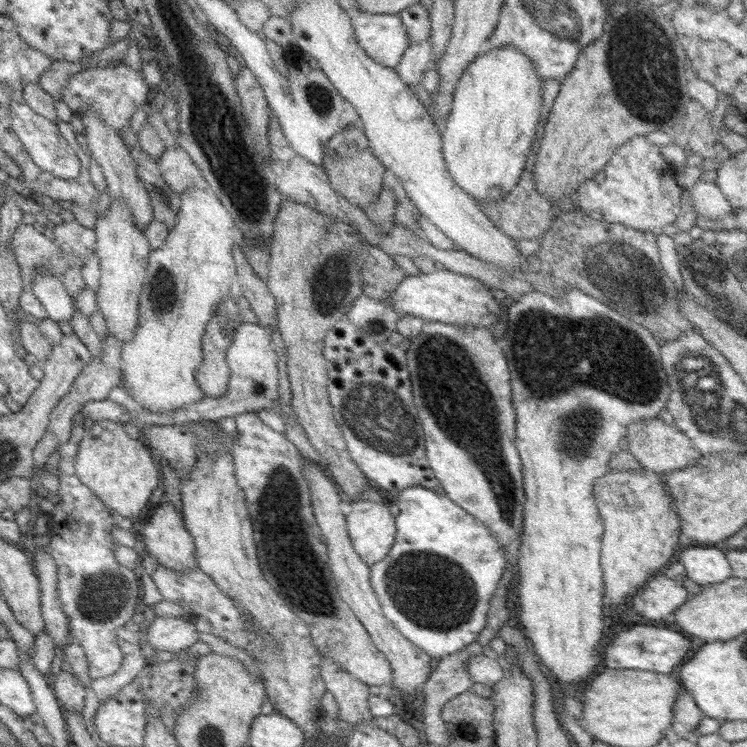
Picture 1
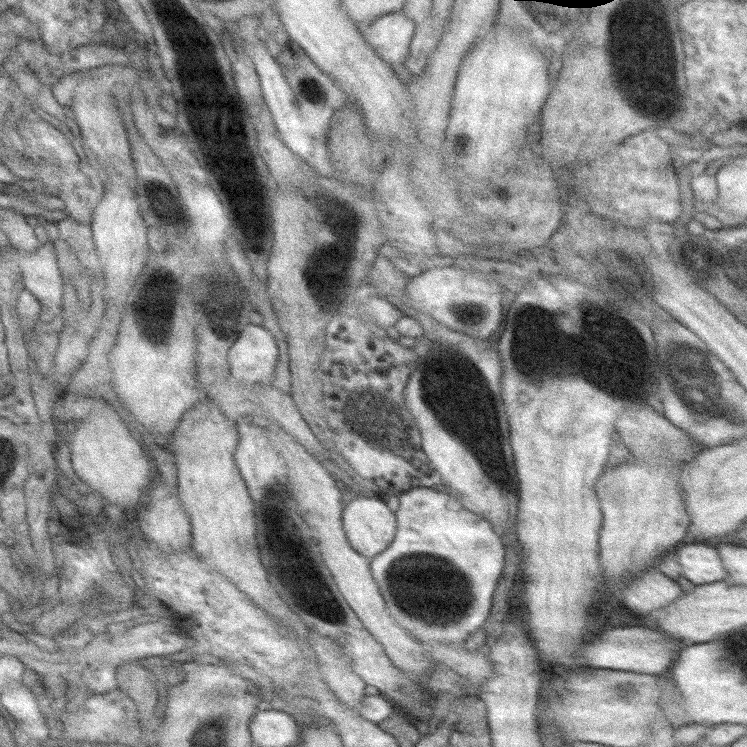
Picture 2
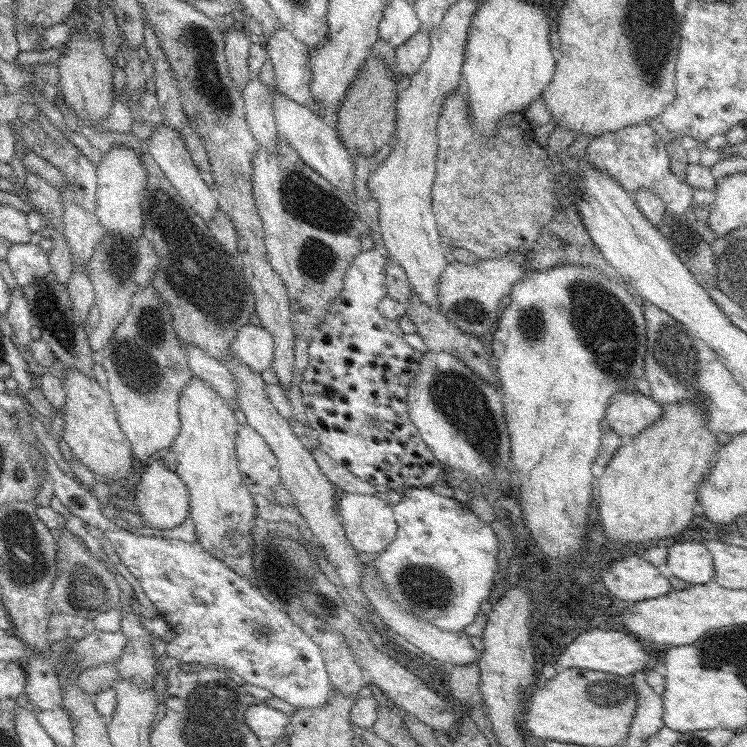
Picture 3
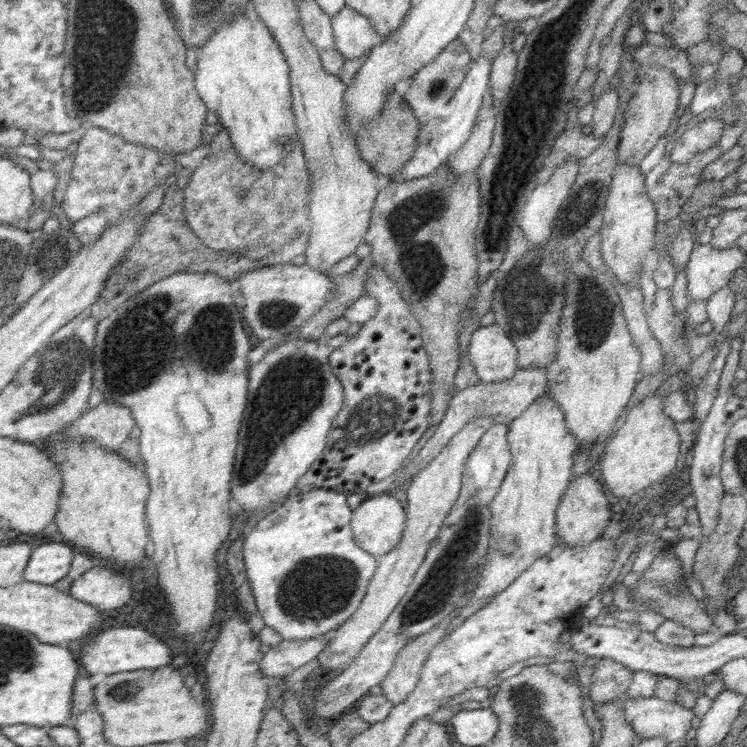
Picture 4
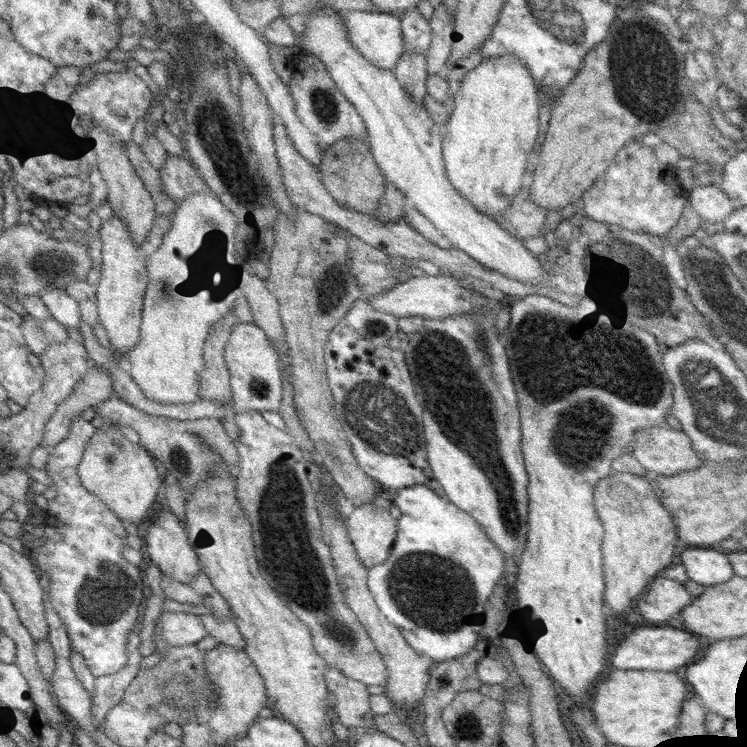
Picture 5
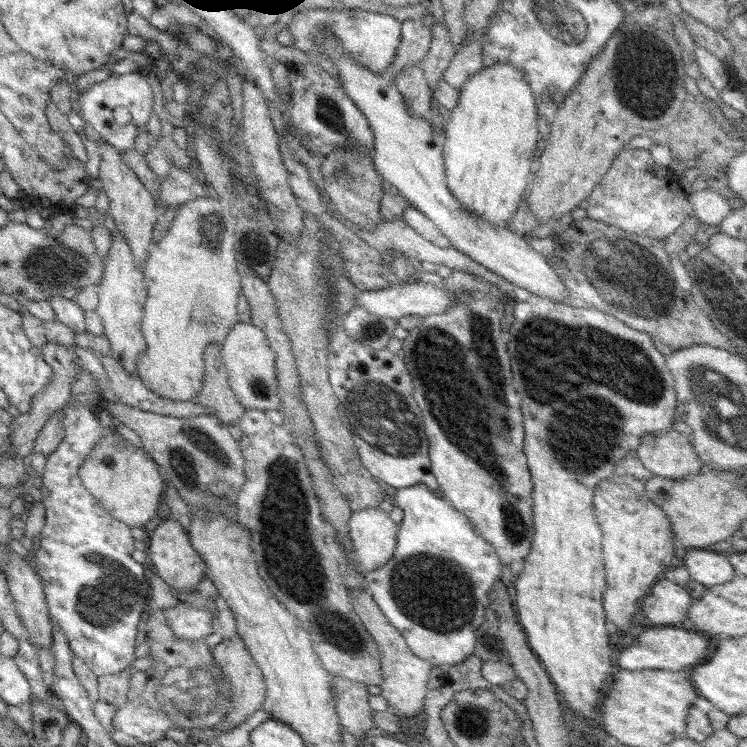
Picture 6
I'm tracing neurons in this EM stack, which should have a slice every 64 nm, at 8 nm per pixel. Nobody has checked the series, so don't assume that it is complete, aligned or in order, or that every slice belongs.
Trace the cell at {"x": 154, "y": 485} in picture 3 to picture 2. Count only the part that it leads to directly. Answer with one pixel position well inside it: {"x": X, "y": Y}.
{"x": 163, "y": 523}

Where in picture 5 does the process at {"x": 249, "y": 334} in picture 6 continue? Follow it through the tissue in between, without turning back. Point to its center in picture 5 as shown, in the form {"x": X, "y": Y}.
{"x": 255, "y": 370}

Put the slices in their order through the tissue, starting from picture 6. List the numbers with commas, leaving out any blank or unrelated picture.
6, 5, 1, 2, 4, 3

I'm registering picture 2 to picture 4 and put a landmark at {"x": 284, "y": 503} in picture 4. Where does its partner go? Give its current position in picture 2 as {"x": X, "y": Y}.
{"x": 462, "y": 503}

